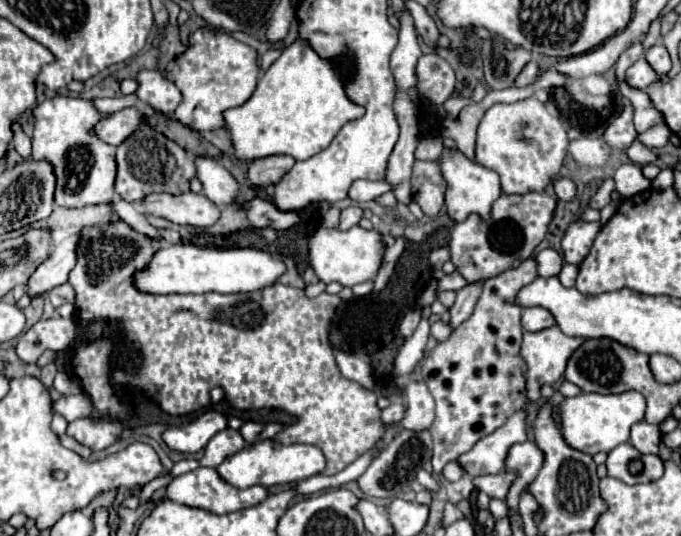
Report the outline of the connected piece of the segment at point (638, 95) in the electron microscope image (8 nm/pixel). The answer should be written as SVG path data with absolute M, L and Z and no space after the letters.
M616 79L616 83L618 83L620 93L622 93L624 97L628 97L628 99L632 101L632 105L634 105L634 125L636 125L636 131L638 131L638 133L646 131L646 129L652 127L652 125L664 125L662 115L650 105L650 99L648 99L648 95L646 95L644 91L630 89L630 87L628 87L624 81L620 81L620 79Z

